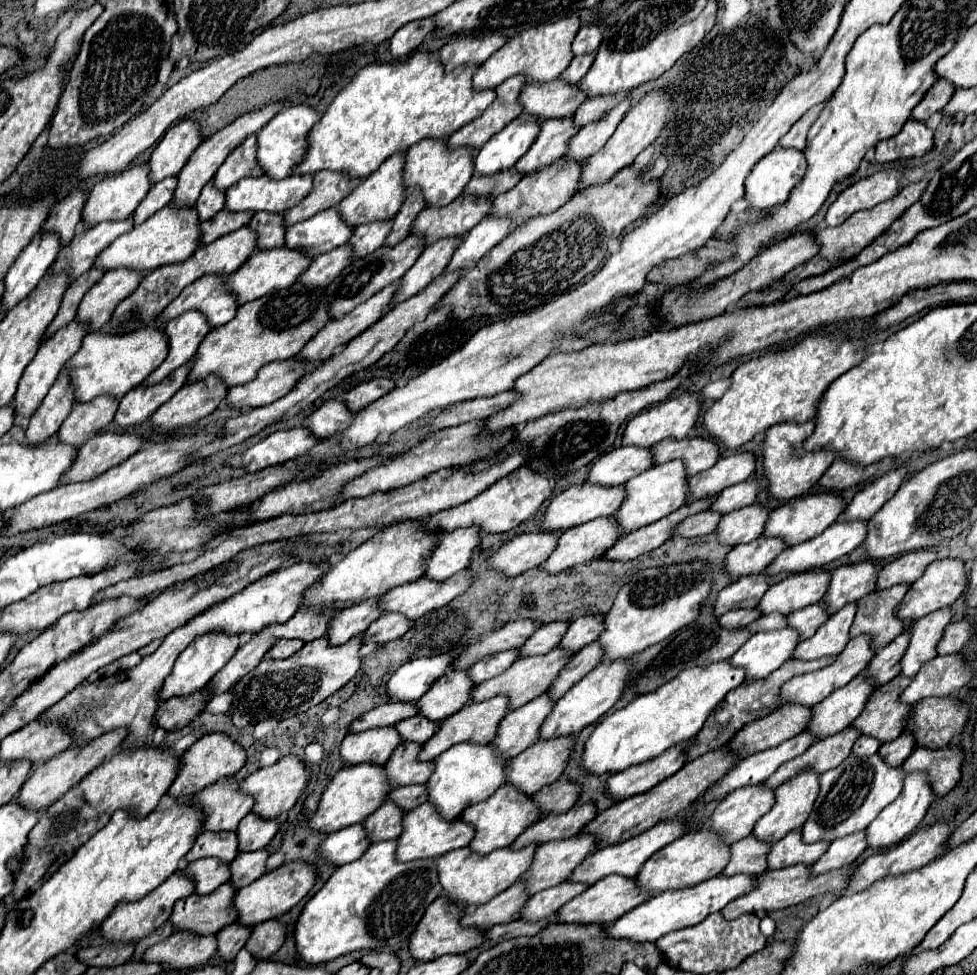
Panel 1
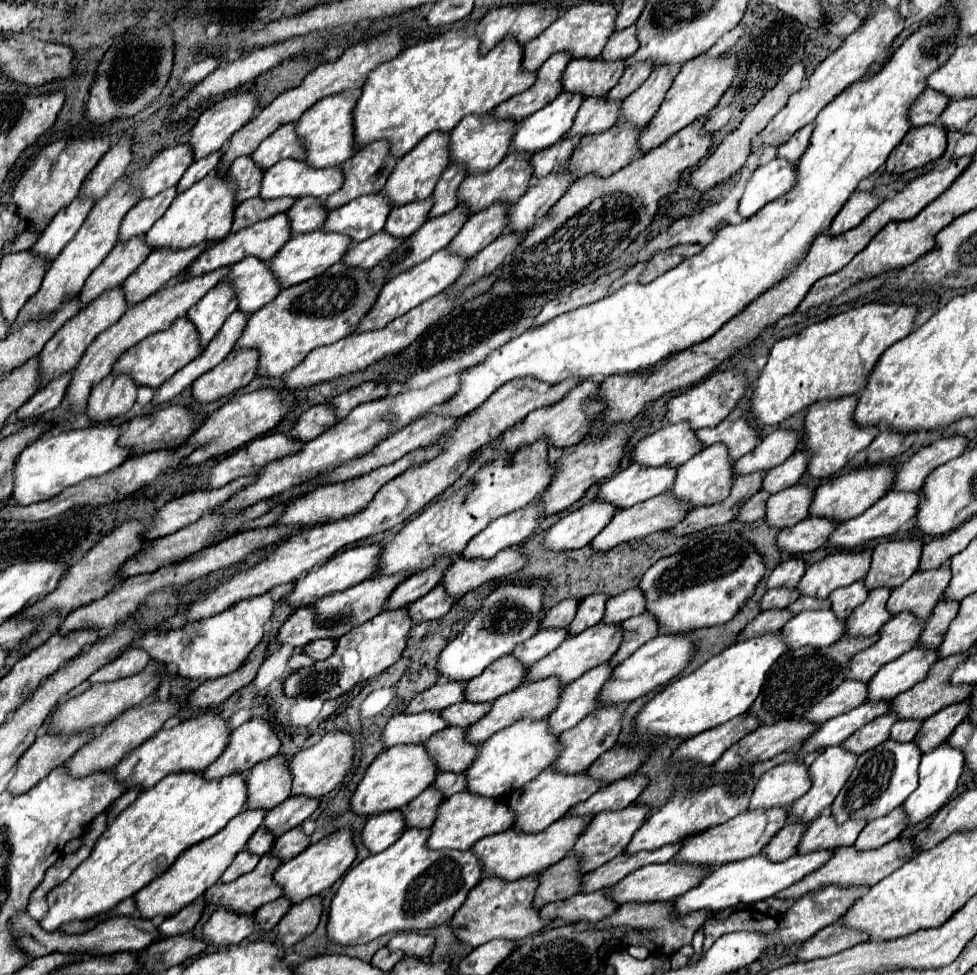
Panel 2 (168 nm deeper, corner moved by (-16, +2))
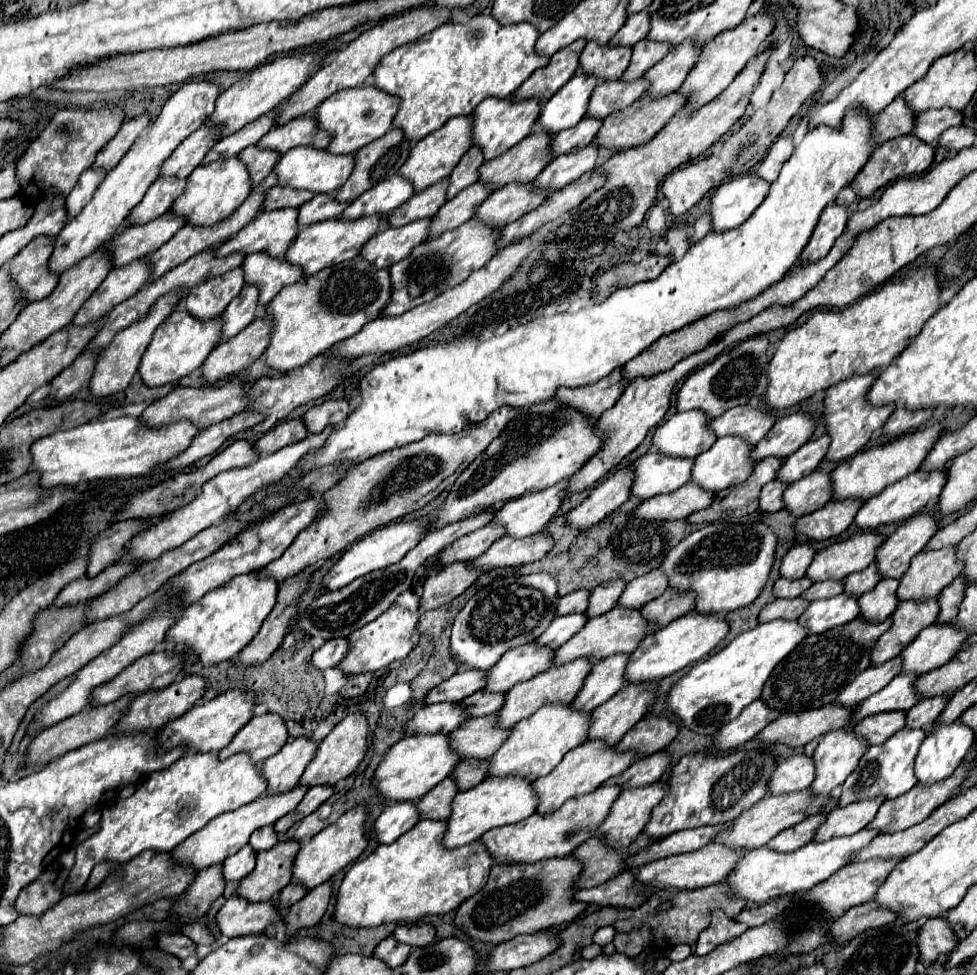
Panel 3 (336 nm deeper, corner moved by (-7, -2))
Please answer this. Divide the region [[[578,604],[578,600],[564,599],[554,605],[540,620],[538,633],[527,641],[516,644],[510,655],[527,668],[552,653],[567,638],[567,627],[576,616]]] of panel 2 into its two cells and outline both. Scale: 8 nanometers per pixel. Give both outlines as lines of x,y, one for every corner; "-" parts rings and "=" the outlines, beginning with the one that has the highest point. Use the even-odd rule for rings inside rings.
564,599
558,605
554,605
548,612
545,612
545,616
540,620
539,630
567,628
576,616
578,604
578,600
=
567,628
539,630
536,635
523,643
516,644
515,649
510,653
517,663
525,668
531,667
556,647
559,647
567,638

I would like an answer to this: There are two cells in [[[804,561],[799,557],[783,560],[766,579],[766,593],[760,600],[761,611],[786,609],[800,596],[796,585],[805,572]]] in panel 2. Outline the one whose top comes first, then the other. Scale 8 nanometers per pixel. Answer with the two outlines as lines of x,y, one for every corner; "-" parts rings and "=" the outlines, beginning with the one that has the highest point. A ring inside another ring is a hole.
799,557
783,560
766,579
766,590
796,588
805,572
804,561
=
795,588
769,589
760,600
760,609
761,611
786,609
798,597
801,597
800,592

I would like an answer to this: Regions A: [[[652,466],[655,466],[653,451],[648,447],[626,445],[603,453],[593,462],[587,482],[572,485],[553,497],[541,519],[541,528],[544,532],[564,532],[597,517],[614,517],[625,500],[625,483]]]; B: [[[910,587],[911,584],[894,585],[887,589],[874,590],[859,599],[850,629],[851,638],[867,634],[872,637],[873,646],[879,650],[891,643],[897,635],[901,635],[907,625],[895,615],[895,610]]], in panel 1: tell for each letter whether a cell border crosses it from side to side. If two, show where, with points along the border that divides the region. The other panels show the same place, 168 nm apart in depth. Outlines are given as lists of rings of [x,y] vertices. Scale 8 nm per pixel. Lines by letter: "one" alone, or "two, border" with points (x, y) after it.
A: two, border (587, 482), (591, 481), (597, 484), (608, 485), (624, 484)
B: one

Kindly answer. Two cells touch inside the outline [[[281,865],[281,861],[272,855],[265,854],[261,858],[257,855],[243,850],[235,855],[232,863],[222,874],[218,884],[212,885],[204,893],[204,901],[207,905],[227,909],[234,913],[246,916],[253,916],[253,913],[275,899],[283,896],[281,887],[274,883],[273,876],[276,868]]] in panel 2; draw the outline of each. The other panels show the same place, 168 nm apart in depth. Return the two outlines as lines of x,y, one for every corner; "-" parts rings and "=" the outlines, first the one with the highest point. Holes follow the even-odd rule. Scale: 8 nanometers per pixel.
248,850
240,851
235,855
232,863
229,863
229,867
222,874
220,882
228,884
238,879
238,877
250,873
256,868
260,859
259,856
249,853
=
265,854
250,873
231,883
219,881
209,887
203,896
205,904
216,905
240,915
253,916
260,907
283,896
281,887
273,880
276,868
280,865
278,858

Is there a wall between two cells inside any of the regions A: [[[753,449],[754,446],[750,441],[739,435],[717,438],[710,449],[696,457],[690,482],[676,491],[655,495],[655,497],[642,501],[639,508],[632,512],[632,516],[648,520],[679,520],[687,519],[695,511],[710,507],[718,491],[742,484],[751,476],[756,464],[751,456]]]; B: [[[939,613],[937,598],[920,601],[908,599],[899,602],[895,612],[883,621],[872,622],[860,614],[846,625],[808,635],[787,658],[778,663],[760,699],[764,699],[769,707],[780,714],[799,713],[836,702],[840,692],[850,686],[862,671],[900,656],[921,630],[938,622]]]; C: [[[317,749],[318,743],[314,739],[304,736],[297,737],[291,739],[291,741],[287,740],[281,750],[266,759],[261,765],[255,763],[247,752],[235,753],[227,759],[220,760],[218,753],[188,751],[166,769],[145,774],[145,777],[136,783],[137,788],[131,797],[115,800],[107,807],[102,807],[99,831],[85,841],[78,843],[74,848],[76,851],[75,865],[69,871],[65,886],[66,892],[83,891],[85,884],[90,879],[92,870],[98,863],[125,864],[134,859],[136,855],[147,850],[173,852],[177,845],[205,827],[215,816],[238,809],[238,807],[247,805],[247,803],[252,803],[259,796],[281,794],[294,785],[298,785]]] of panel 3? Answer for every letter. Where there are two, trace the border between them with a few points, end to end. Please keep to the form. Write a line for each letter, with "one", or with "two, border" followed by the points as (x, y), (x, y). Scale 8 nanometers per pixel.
A: two, border (690, 482), (696, 482), (702, 488), (716, 493)
B: two, border (891, 616), (890, 627), (878, 639), (877, 644), (871, 650), (871, 665)
C: two, border (261, 765), (259, 767), (260, 773), (267, 782), (266, 788), (263, 791), (264, 794)

